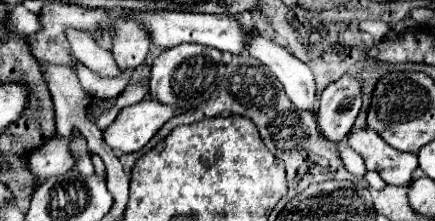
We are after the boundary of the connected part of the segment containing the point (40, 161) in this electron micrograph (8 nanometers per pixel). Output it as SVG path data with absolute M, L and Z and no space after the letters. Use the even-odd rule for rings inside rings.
M54 134L50 140L44 142L44 146L34 148L28 154L28 170L36 178L52 178L62 176L64 172L70 172L76 168L76 158L70 152L70 136Z

